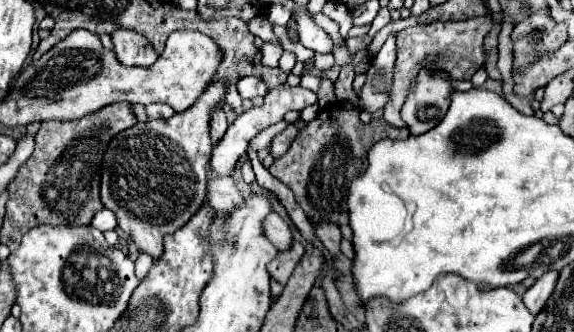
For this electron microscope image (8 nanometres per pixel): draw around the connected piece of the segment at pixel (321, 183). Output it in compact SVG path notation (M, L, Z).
M329 105L317 115L315 121L307 123L307 129L297 135L289 151L279 157L269 167L269 171L295 193L297 203L301 205L313 227L317 227L317 223L341 225L347 223L347 193L351 181L355 179L355 175L351 175L351 159L365 157L369 145L385 137L407 139L409 135L409 129L389 127L389 123L385 123L383 119L363 123L357 109L347 111L341 105Z

